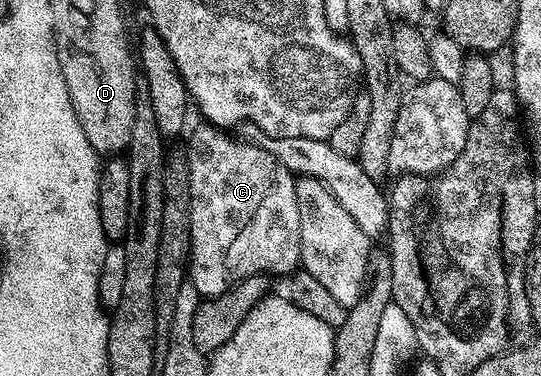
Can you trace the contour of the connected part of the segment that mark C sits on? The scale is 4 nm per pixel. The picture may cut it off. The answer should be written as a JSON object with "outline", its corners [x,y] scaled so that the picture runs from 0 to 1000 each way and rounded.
{"outline":[[[372,330],[372,343],[362,343],[355,354],[355,367],[348,375],[348,402],[344,420],[349,455],[351,540],[349,540],[349,646],[353,665],[348,676],[346,734],[351,753],[360,761],[372,793],[401,790],[410,785],[429,761],[444,747],[455,745],[479,726],[505,731],[530,731],[555,705],[555,574],[551,572],[551,519],[547,516],[549,473],[532,447],[512,423],[506,410],[490,396],[482,396],[479,383],[457,386],[451,375],[434,375],[429,364],[420,364],[420,351],[394,338],[390,330]]]}

